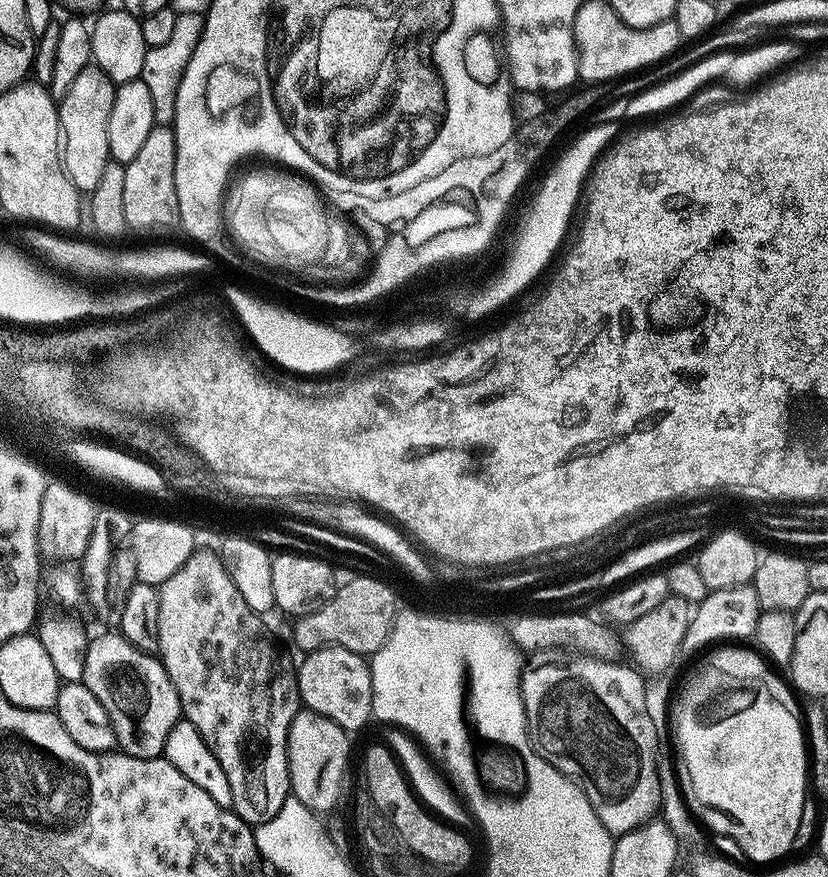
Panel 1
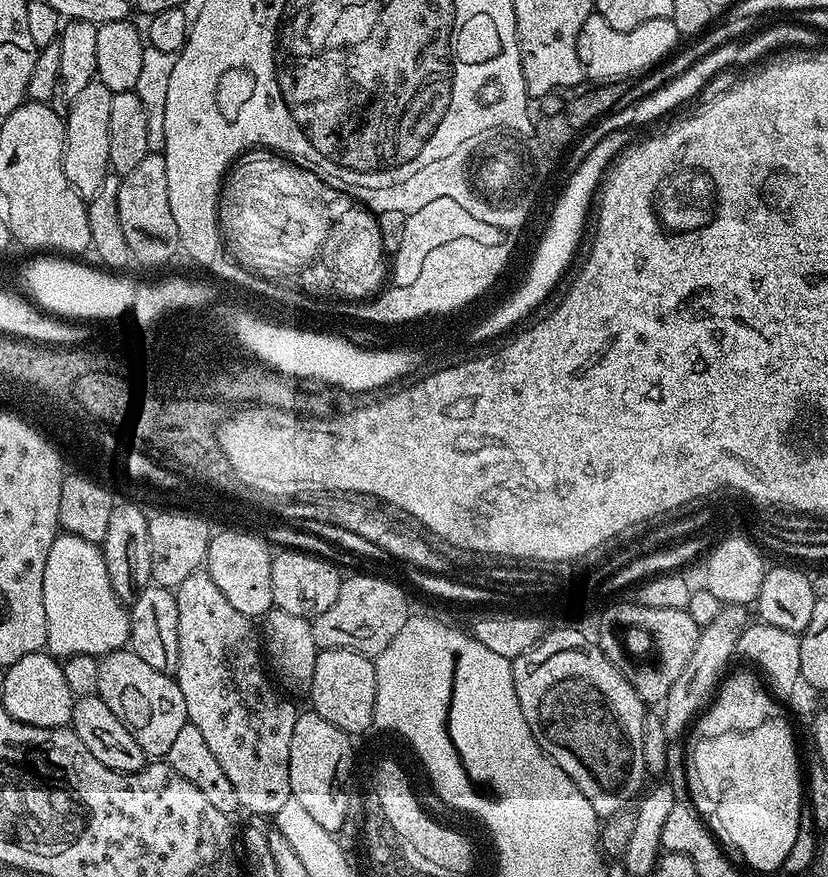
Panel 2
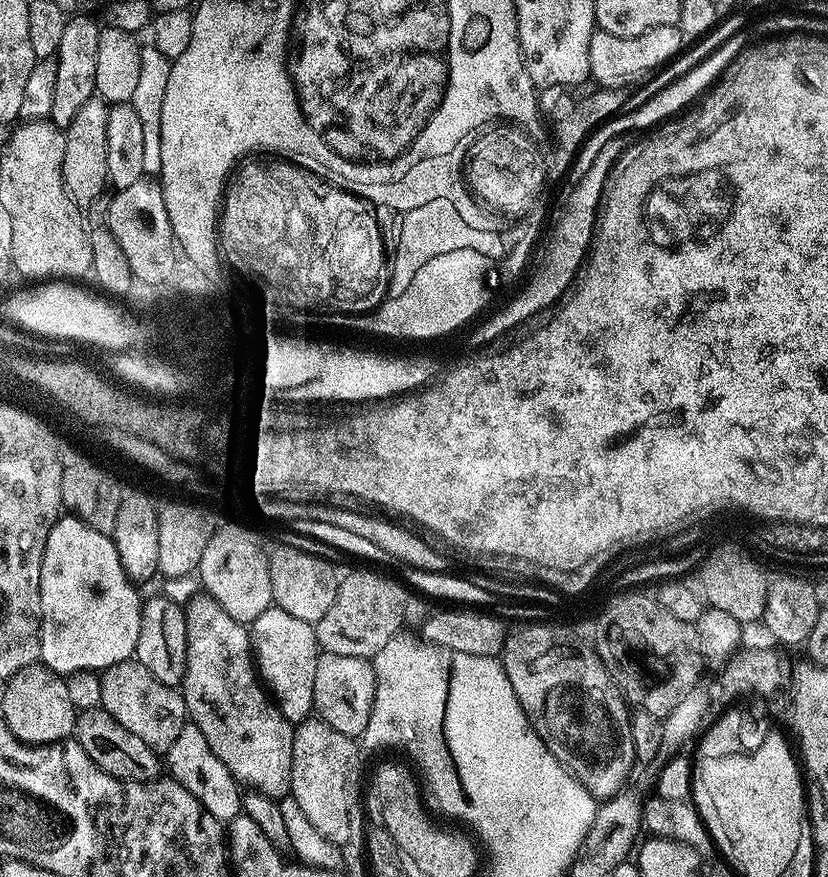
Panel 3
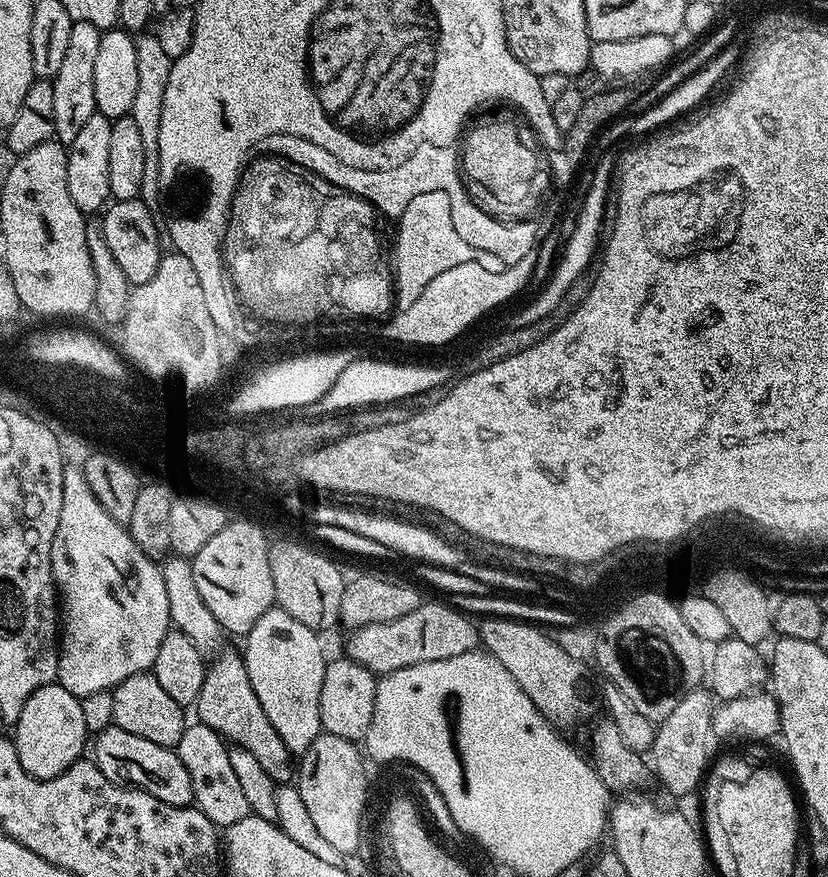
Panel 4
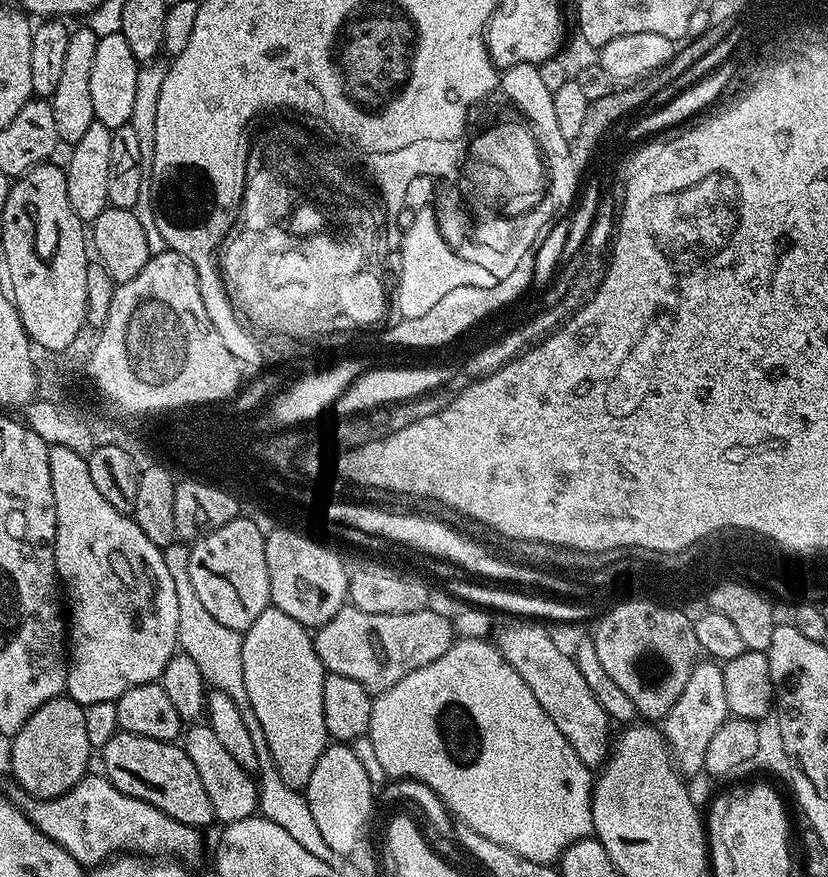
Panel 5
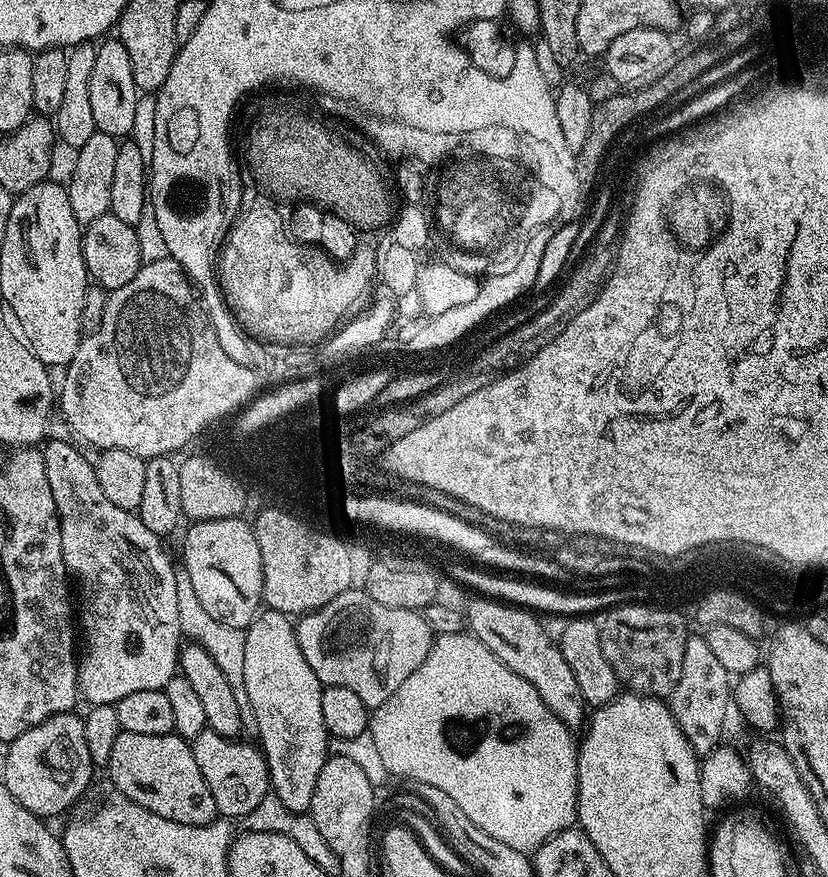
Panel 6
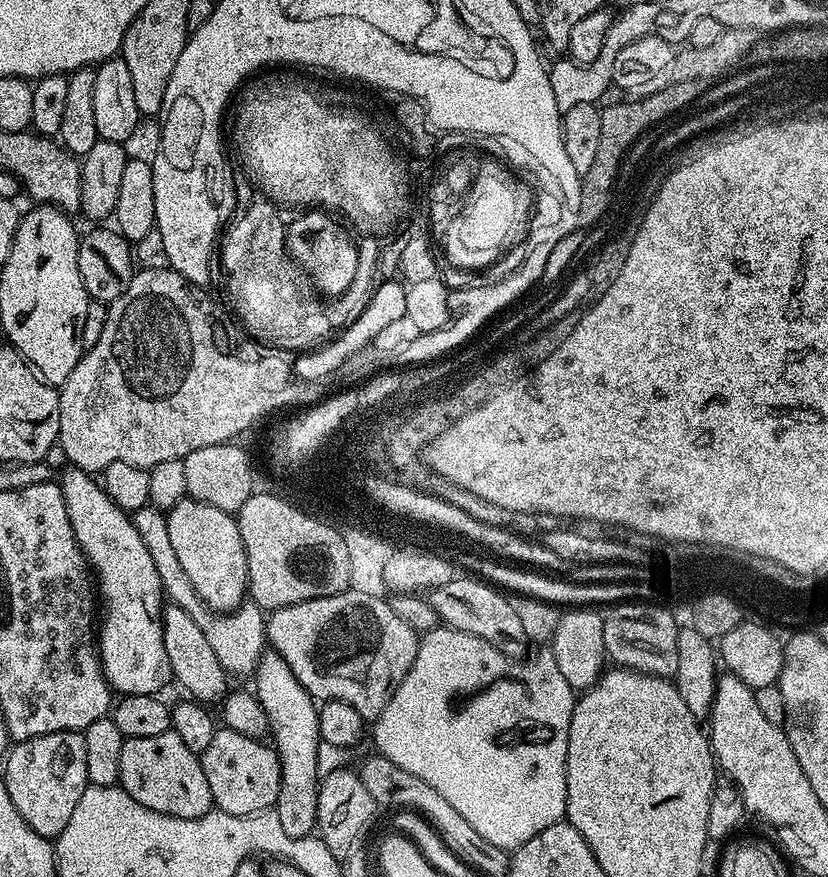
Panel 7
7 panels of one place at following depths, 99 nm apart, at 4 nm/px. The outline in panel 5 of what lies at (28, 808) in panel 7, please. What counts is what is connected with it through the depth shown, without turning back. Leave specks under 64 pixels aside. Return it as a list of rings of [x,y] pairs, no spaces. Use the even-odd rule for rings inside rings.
[[[67,694],[47,700],[16,731],[12,744],[12,772],[32,798],[49,800],[70,790],[89,771],[88,755],[93,751],[86,738],[84,708]]]

